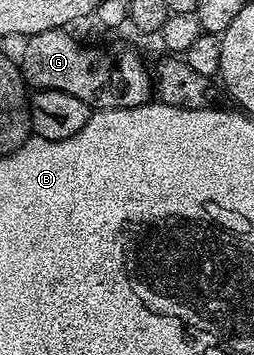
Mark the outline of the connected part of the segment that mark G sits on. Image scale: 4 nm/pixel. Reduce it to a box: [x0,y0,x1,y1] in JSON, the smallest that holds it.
[19,29,155,110]

